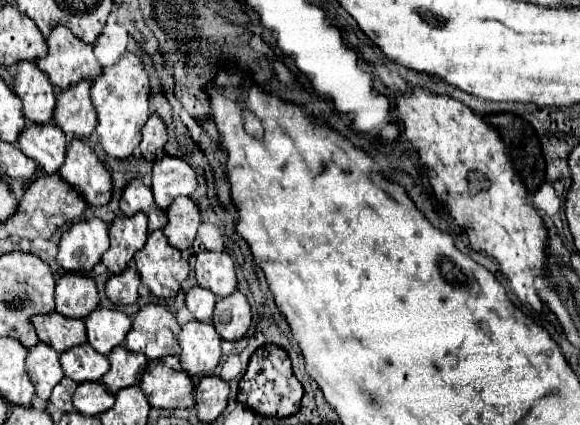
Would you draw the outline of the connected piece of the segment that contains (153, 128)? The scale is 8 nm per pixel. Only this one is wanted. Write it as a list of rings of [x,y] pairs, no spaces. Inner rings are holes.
[[[151,115],[143,127],[143,139],[141,139],[141,155],[147,161],[153,161],[157,157],[157,151],[163,149],[163,145],[167,143],[167,129],[165,123],[159,115]]]

